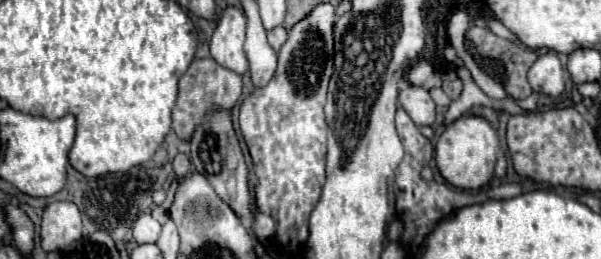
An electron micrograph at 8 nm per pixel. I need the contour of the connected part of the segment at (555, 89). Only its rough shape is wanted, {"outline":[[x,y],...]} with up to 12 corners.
{"outline":[[542,54],[528,70],[530,86],[548,96],[564,90],[556,54]]}

